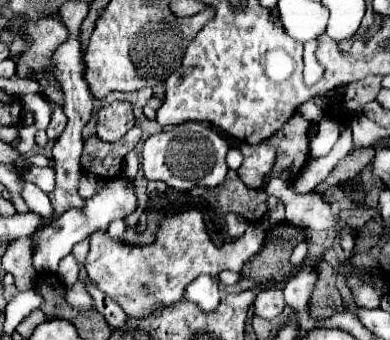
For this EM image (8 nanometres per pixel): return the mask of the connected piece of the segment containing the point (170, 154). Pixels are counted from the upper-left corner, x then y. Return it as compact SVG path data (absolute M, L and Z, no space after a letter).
M190 122L178 124L178 130L152 134L142 148L142 170L148 180L166 182L170 188L178 192L188 192L194 186L216 188L224 182L228 166L226 166L228 142L210 126Z

